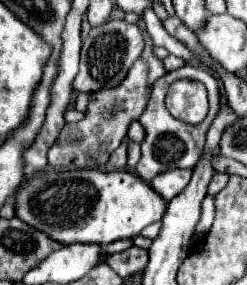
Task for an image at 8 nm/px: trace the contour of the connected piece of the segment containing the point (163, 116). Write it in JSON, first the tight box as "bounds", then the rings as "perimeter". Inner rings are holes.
{"bounds":[137,64,219,182],"perimeter":[[[185,64],[183,68],[179,70],[173,70],[173,72],[167,72],[165,76],[161,76],[153,88],[151,88],[151,98],[147,102],[147,108],[143,110],[139,122],[141,126],[145,128],[145,140],[141,142],[141,160],[137,164],[137,174],[141,180],[145,182],[151,182],[157,174],[161,172],[167,172],[167,170],[175,170],[175,168],[195,168],[195,164],[199,162],[201,154],[203,154],[203,148],[205,148],[205,136],[207,136],[207,130],[209,130],[209,124],[213,122],[213,118],[217,116],[219,112],[219,82],[215,78],[215,74],[207,72],[203,66],[197,66],[197,64]],[[181,78],[189,78],[189,80],[199,80],[201,84],[205,84],[207,92],[209,92],[209,114],[205,116],[203,122],[199,124],[185,124],[181,120],[175,120],[167,108],[165,108],[165,92],[169,88],[169,84],[173,84],[175,80],[181,80]]]}

